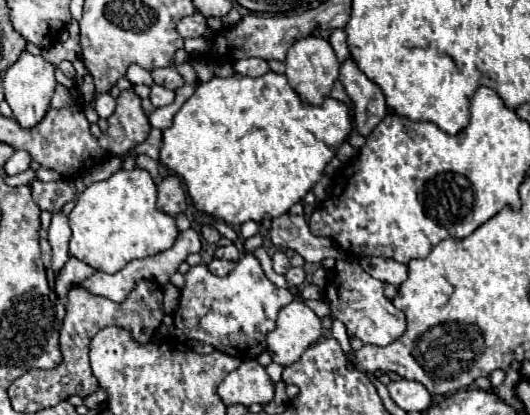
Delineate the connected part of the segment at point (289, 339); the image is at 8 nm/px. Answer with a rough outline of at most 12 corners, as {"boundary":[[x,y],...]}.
{"boundary":[[294,299],[266,335],[272,361],[288,367],[322,335],[316,313]]}

